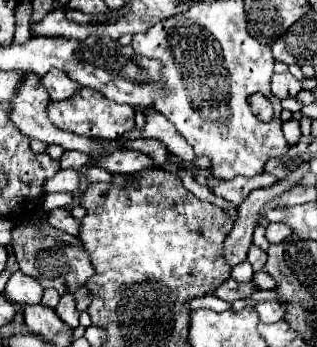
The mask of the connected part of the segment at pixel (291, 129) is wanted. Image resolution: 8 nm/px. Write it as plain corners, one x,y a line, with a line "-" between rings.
287,120
287,122
283,122
283,134
285,134
285,138
287,138
287,142
293,146
299,138
301,138
301,130
299,130
299,122
297,120

